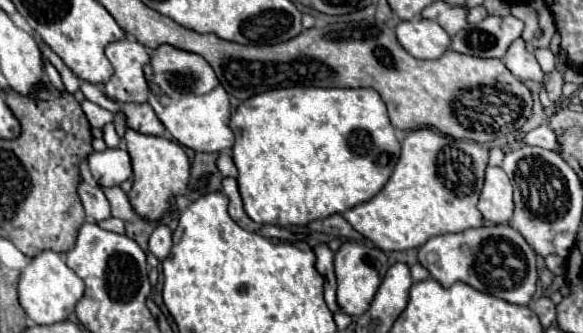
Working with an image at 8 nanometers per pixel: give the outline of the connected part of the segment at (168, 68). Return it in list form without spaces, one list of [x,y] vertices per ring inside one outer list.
[[[160,45],[150,49],[150,63],[144,67],[144,75],[150,91],[148,103],[180,145],[204,153],[220,153],[234,145],[234,133],[228,127],[228,93],[222,83],[218,83],[218,77],[206,59],[172,45]]]

